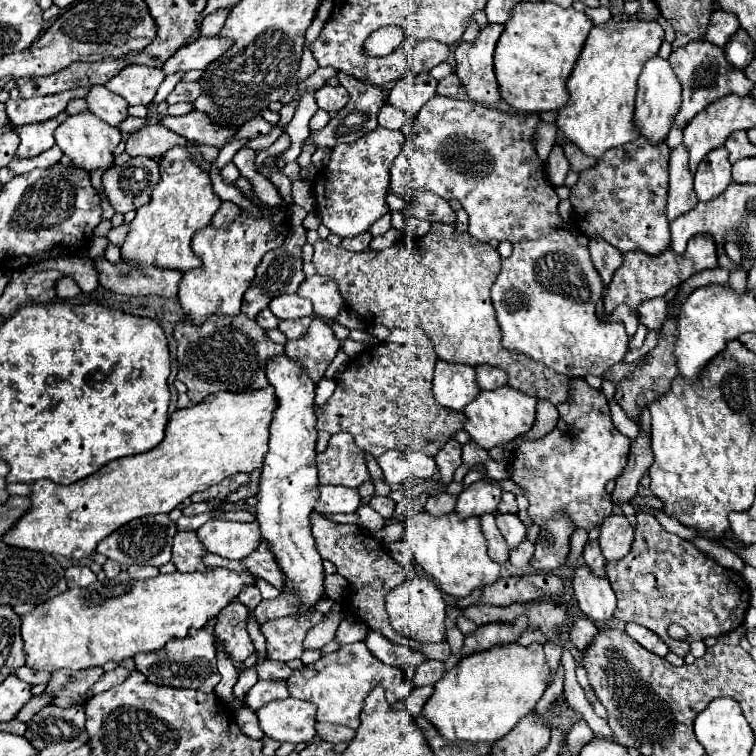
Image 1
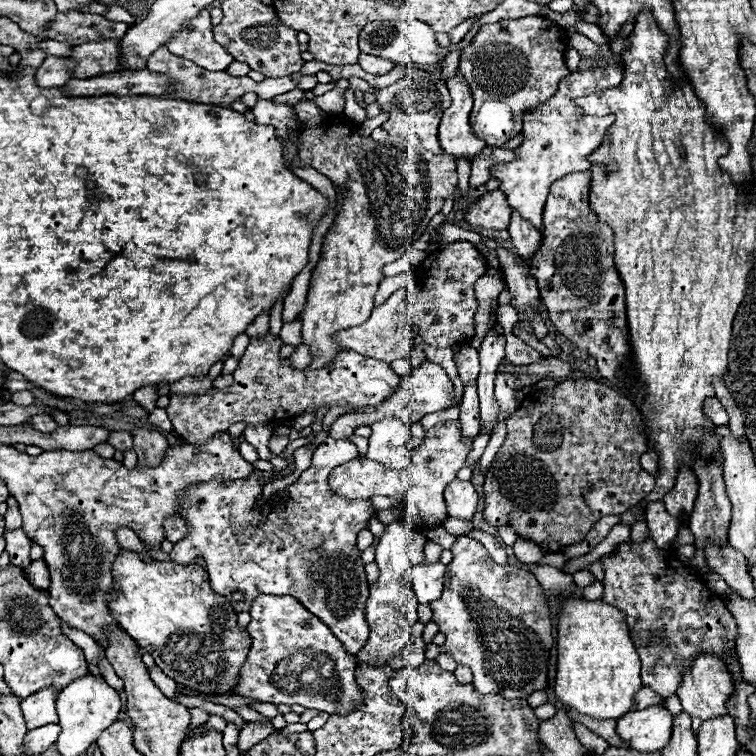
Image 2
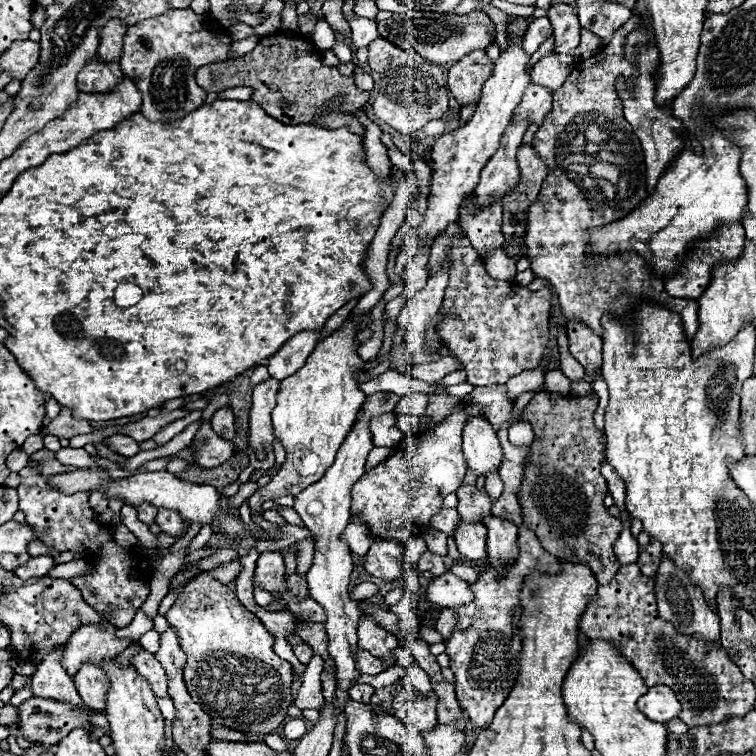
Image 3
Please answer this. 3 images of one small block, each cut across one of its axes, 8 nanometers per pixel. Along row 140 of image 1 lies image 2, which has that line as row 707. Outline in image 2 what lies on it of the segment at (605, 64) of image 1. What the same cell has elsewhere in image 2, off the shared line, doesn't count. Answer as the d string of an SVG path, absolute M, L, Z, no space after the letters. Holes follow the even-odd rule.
M564 598L558 608L558 670L554 692L558 700L574 708L580 714L592 718L614 718L618 720L634 706L634 694L640 684L640 658L636 654L636 646L630 640L626 614L614 606L608 606L602 600L584 600L584 598Z

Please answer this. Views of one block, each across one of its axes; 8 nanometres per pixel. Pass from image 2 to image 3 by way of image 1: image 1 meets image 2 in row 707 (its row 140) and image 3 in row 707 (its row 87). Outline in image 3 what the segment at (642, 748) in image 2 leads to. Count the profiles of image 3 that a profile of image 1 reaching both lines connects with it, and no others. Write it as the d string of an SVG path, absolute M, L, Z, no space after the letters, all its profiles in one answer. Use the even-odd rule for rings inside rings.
M656 684L648 688L648 692L638 700L638 708L646 718L666 724L678 716L680 702L676 700L676 694L672 692L672 688L664 684Z

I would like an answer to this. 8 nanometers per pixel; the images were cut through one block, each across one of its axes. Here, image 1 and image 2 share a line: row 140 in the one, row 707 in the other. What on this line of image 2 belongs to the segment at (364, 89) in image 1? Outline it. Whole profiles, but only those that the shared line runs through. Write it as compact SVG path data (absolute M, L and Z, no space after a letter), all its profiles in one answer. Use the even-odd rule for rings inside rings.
M258 596L250 608L252 622L248 626L248 632L252 636L252 648L248 652L246 662L240 668L238 684L232 688L234 696L244 696L244 698L254 698L258 702L270 702L270 704L300 704L304 708L316 708L320 712L328 714L348 714L356 708L360 700L360 690L356 688L356 662L354 656L348 654L338 638L330 632L330 628L320 622L316 616L306 612L298 600L292 596ZM302 650L314 650L314 664L294 664L292 660L298 658Z

